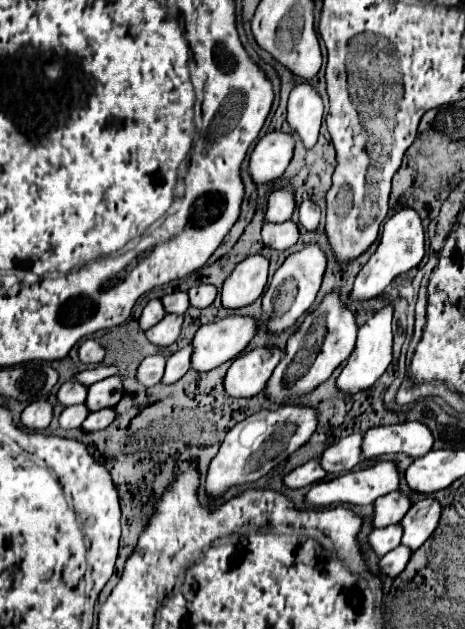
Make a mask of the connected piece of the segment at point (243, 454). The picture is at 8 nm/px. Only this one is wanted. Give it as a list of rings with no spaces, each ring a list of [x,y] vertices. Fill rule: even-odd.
[[[284,404],[276,410],[260,410],[246,420],[238,422],[224,438],[220,452],[212,458],[206,478],[210,496],[222,496],[232,484],[248,484],[262,478],[276,464],[286,460],[292,452],[304,446],[314,434],[318,424],[318,410],[310,406]]]

